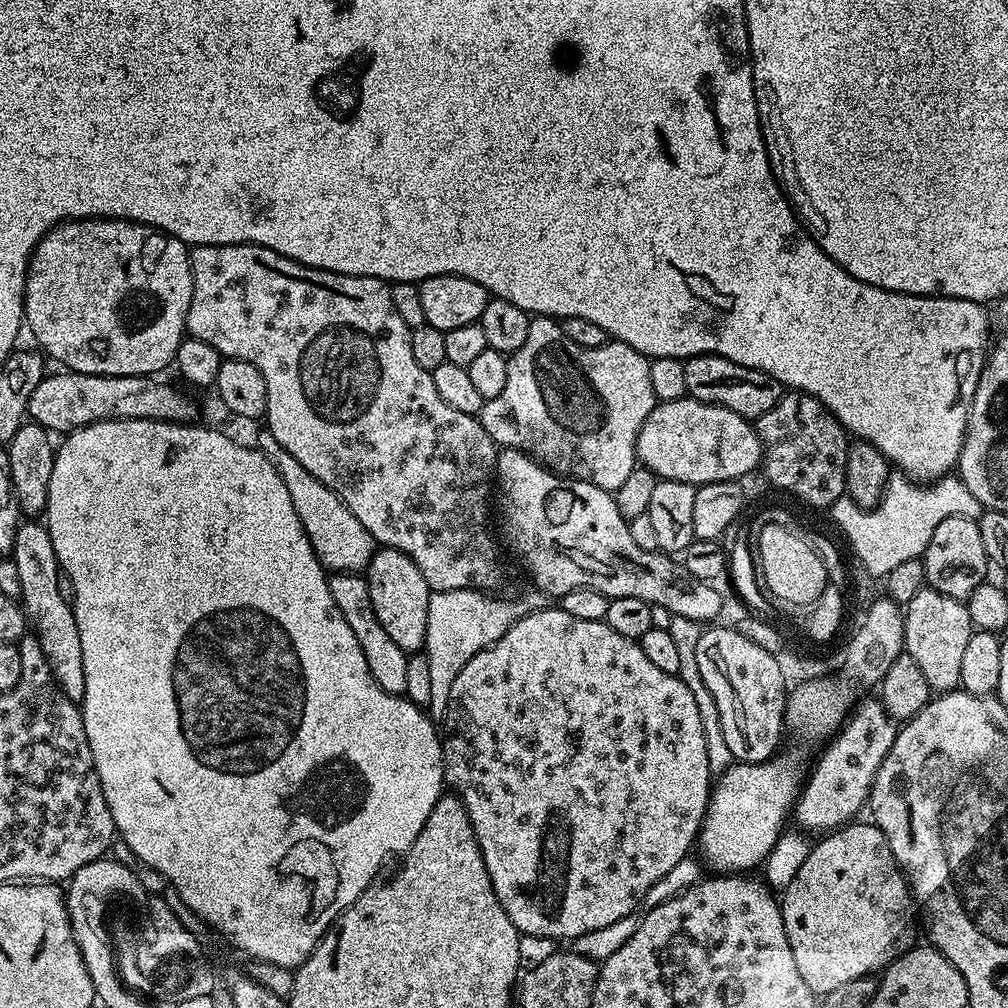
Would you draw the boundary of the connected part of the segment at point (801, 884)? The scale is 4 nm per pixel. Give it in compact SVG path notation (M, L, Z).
M848 822L821 835L824 837L809 847L806 862L798 866L790 886L782 889L780 923L786 930L790 954L794 954L796 972L802 974L804 986L820 998L845 982L854 982L854 978L883 973L915 941L914 897L890 850L890 842L875 824L856 823Z

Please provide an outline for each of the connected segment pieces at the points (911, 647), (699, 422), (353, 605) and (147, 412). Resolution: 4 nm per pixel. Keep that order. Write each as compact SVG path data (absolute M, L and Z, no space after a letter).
M927 586L920 588L918 594L910 598L904 612L904 652L914 658L914 662L918 662L918 670L922 670L922 675L933 693L943 694L960 688L962 657L966 651L966 642L970 642L973 631L967 603L956 600L953 596L944 596Z
M691 398L657 403L646 422L642 422L642 430L636 439L636 454L639 463L650 469L659 479L677 480L693 486L723 480L739 481L739 476L744 476L755 468L757 471L762 460L760 439L756 437L755 427L749 421L717 404L703 404L701 400Z
M350 572L332 574L327 579L330 594L334 598L338 610L342 610L342 618L346 618L346 622L350 622L350 630L354 630L354 638L358 638L358 646L362 648L362 654L366 654L366 666L378 682L378 686L382 686L382 690L393 694L406 693L406 666L409 653L401 650L390 639L390 634L386 634L386 630L382 630L382 622L378 622L378 618L374 614L374 606L370 602L367 579L363 575Z
M56 370L53 374L45 375L43 380L38 382L38 386L34 386L34 394L30 394L30 402L28 403L27 415L31 417L35 423L40 424L43 428L48 429L49 433L67 434L76 431L78 428L87 428L90 424L97 424L103 420L163 420L165 422L188 422L193 419L196 408L192 405L192 400L188 396L183 396L176 388L171 388L168 384L163 384L160 378L152 376L88 376L84 372L74 372L71 370Z

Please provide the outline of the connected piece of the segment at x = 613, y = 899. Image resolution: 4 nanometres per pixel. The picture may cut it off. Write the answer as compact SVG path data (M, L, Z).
M545 606L529 612L514 626L510 626L510 630L506 630L506 634L502 634L502 638L498 638L498 642L494 642L486 650L474 654L474 658L470 658L470 662L466 662L466 666L462 666L462 670L458 670L458 678L454 678L454 682L450 686L448 709L442 721L442 743L444 746L444 779L451 787L453 784L457 788L453 789L464 801L464 809L468 811L480 853L486 862L486 870L490 874L492 889L502 910L506 910L506 914L517 932L525 937L545 936L548 940L573 942L587 931L613 925L619 919L635 913L643 905L646 892L664 875L669 874L674 866L684 862L689 855L687 852L691 848L693 851L700 834L700 825L704 823L704 812L708 808L710 799L710 781L714 776L706 754L706 734L702 730L702 718L698 718L698 706L694 702L694 694L690 694L690 690L686 690L686 682L682 682L679 675L671 676L666 674L666 670L658 670L658 666L654 666L654 662L650 662L650 658L646 658L646 654L642 654L637 641L622 638L622 634L618 634L618 630L610 630L610 626L604 620L576 620L574 614L566 614L566 610L562 610L558 606L552 606L552 608Z

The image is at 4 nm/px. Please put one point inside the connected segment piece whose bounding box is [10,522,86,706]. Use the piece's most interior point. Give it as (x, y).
(50, 618)

